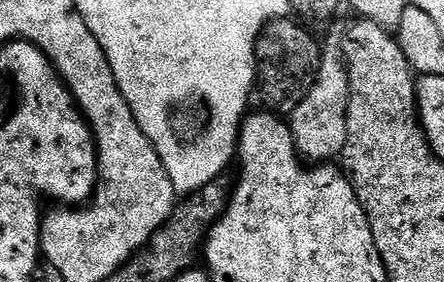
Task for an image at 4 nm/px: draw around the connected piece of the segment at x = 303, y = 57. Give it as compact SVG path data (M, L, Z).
M291 16L280 17L264 26L256 40L256 75L258 93L264 96L269 110L280 115L290 115L315 85L319 73L321 42L315 41L299 20Z

